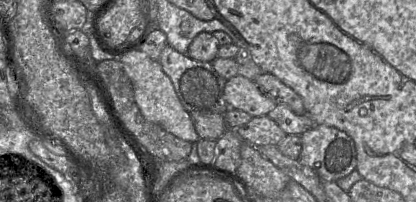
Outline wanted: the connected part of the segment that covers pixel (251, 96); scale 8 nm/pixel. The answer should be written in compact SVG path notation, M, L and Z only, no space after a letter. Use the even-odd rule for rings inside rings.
M241 75L226 81L224 96L229 108L242 110L252 117L267 116L277 105L259 89L254 80Z

